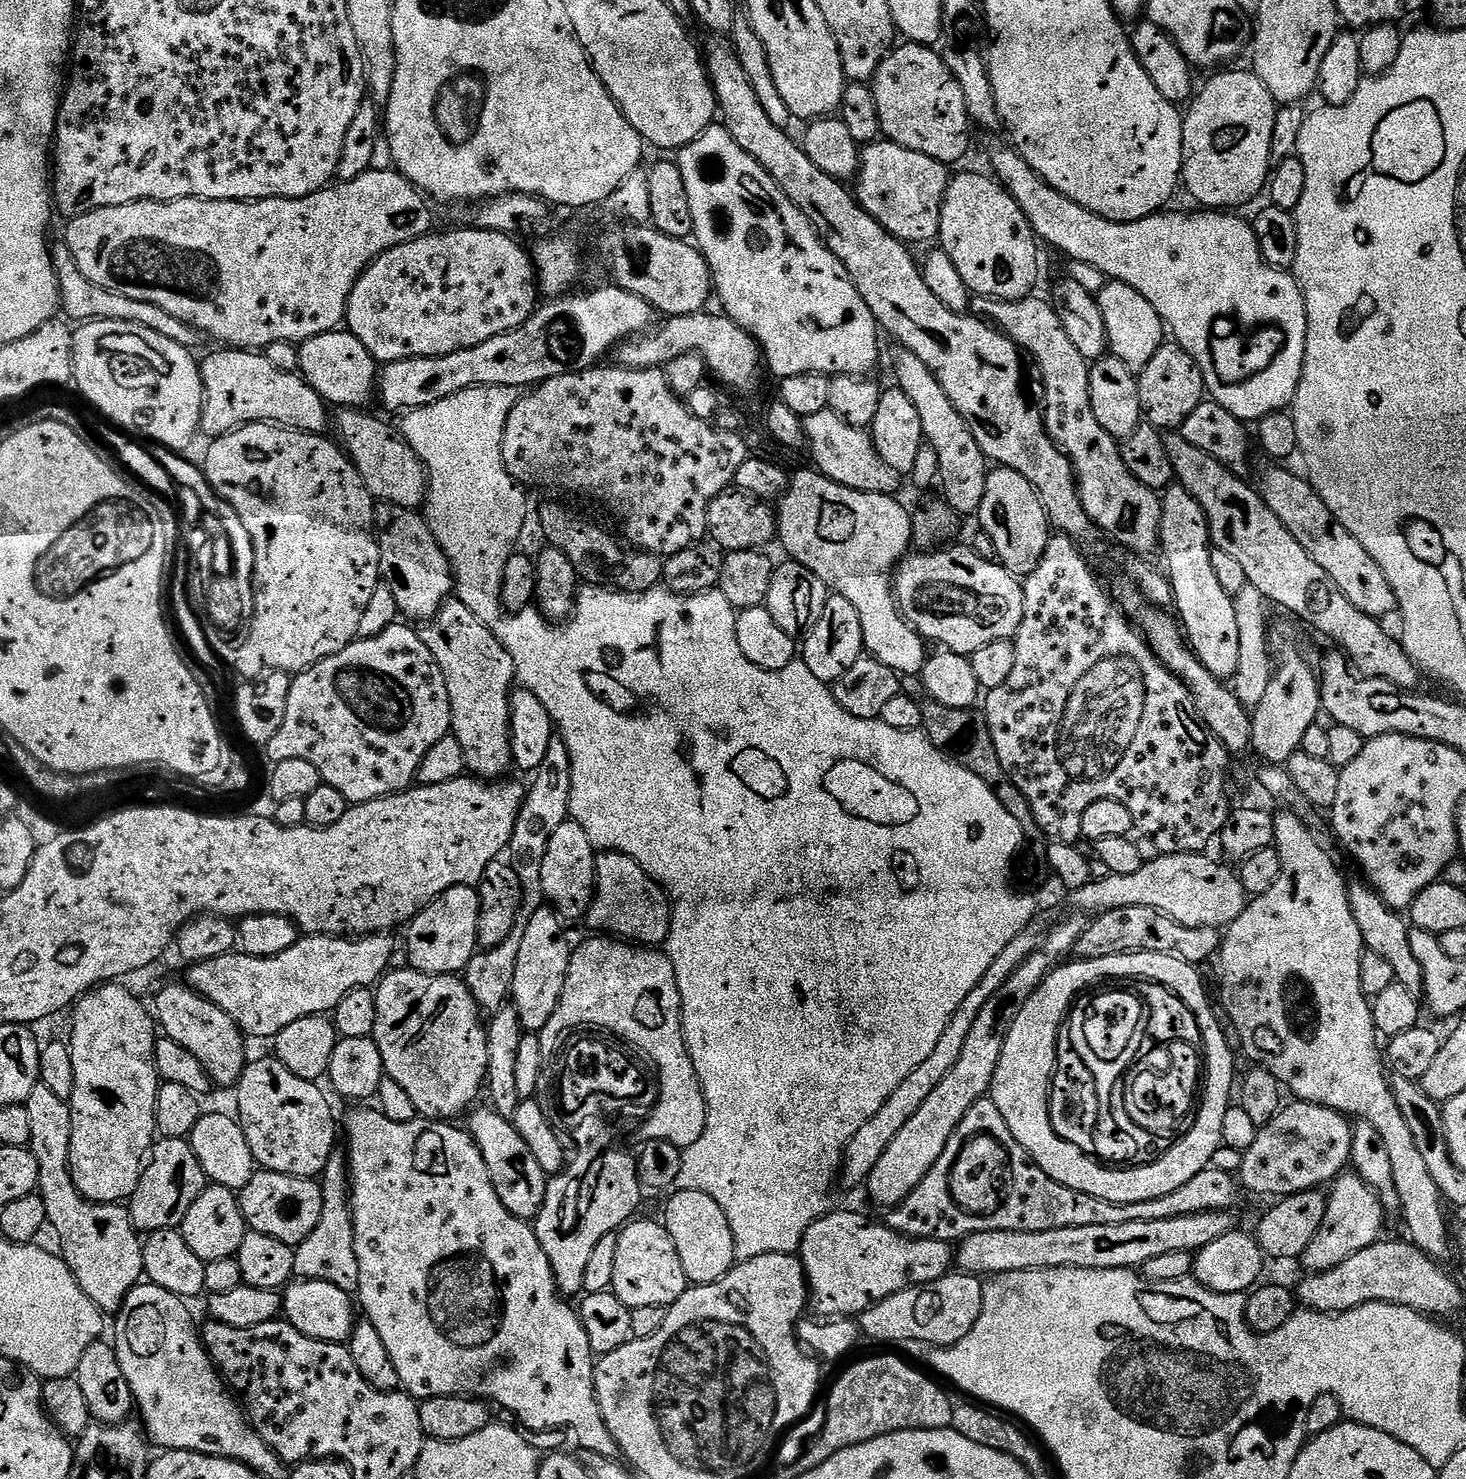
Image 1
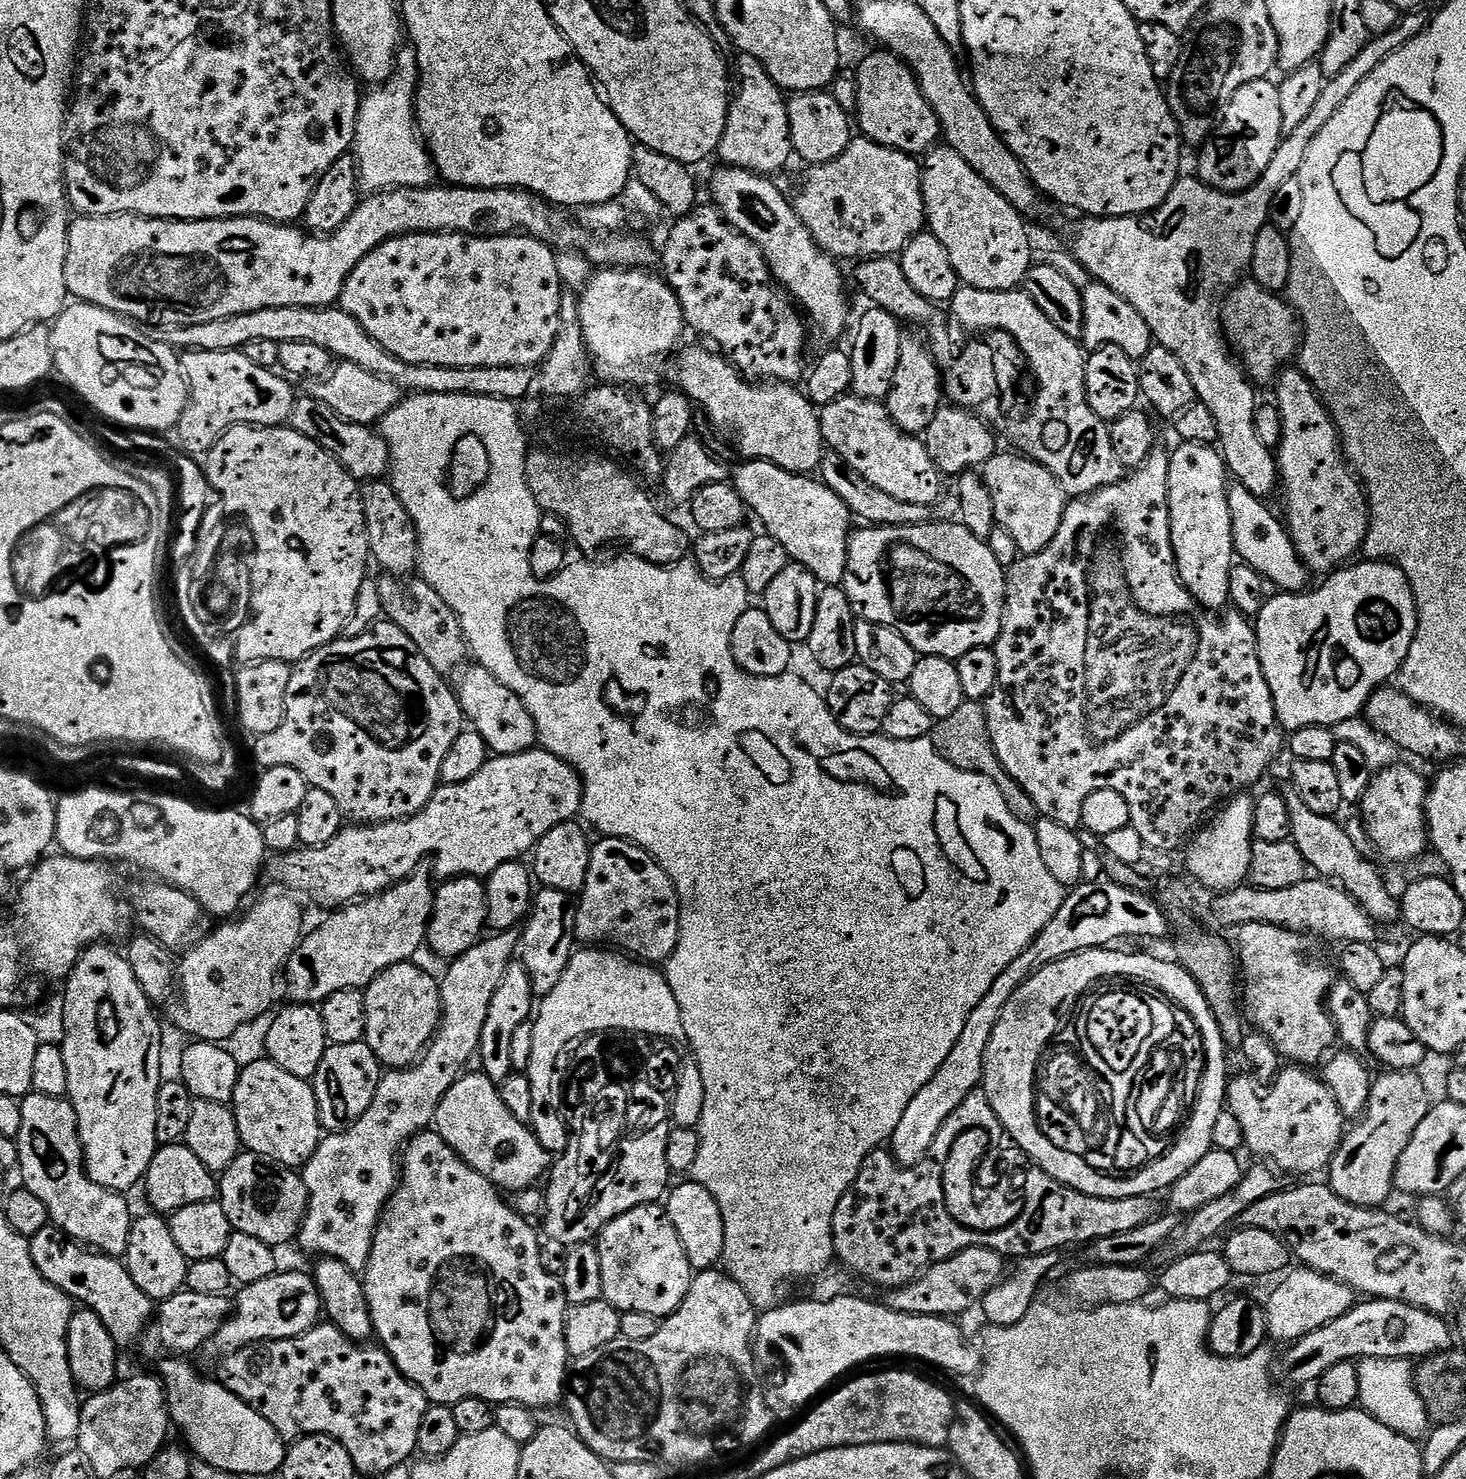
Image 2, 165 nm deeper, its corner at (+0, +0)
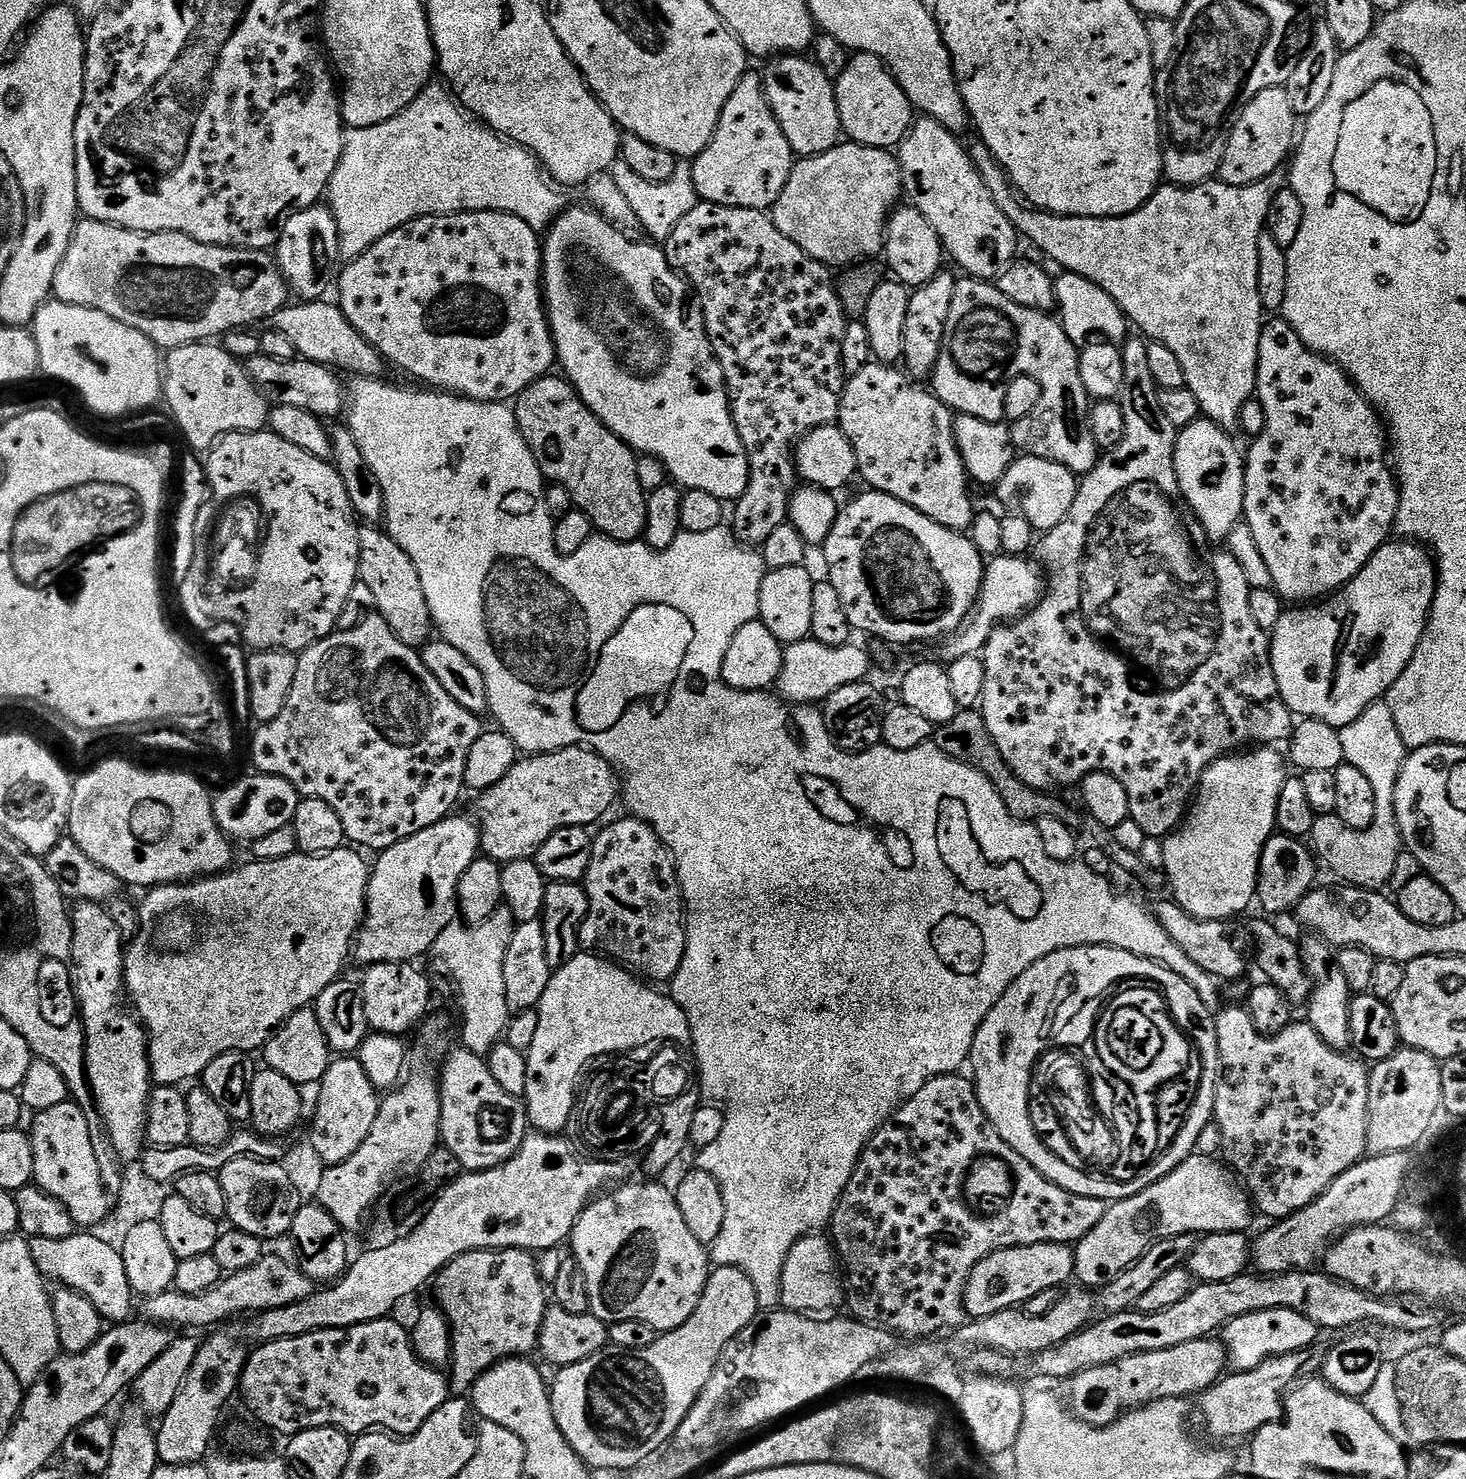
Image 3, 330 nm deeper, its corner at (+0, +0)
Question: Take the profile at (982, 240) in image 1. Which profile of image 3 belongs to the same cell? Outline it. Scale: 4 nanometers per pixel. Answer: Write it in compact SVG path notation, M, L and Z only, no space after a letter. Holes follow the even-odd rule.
M920 118L913 123L909 128L907 136L904 141L900 143L898 149L898 159L900 161L900 169L902 170L902 178L904 179L904 192L910 199L911 207L916 208L926 218L926 222L930 222L930 226L934 226L934 230L940 239L940 247L944 249L945 253L953 260L958 267L961 268L961 273L967 274L969 277L975 278L981 282L992 282L999 277L1000 273L1017 259L1016 240L1018 241L1018 233L1016 227L1010 222L1010 218L1006 218L1006 214L1002 214L1002 210L998 210L998 205L995 204L994 198L990 198L990 190L986 190L986 182L982 182L980 171L972 165L972 159L968 156L968 149L962 143L959 144L957 133L947 132L938 121L931 118Z

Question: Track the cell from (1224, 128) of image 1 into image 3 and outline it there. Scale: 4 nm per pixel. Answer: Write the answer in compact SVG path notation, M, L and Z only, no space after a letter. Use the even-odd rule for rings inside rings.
M1283 87L1267 88L1241 108L1235 117L1228 145L1220 163L1219 179L1230 186L1250 186L1281 171L1280 163L1289 159L1298 136L1298 117L1290 106L1290 98Z

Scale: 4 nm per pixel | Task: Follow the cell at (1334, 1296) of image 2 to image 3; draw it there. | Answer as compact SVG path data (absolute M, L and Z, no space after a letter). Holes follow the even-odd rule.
M1290 1308L1258 1310L1254 1314L1242 1314L1224 1325L1222 1329L1222 1339L1224 1345L1228 1347L1229 1365L1238 1372L1254 1370L1254 1366L1262 1366L1262 1362L1272 1356L1311 1349L1316 1335L1318 1335L1316 1324L1298 1310Z

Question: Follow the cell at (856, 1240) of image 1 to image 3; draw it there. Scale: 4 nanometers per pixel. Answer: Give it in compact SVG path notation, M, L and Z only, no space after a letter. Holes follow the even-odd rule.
M1035 1244L1021 1248L1003 1248L992 1252L972 1267L964 1287L962 1303L969 1317L979 1318L1027 1305L1038 1294L1052 1292L1059 1284L1067 1285L1076 1270L1076 1254L1066 1244Z

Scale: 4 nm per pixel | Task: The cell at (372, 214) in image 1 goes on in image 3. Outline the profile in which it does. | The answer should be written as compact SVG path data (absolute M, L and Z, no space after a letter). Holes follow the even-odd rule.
M81 219L76 226L76 233L72 236L70 246L58 266L58 274L54 278L52 287L55 299L73 304L74 306L86 306L146 334L155 342L156 347L161 350L181 348L183 344L195 344L197 342L208 342L213 338L223 337L225 332L233 332L235 328L247 329L256 326L259 320L271 321L278 310L286 307L290 300L288 284L280 268L276 265L273 253L259 248L223 248L217 244L198 242L181 232L135 232L129 228L119 228L116 224L104 224L101 220Z

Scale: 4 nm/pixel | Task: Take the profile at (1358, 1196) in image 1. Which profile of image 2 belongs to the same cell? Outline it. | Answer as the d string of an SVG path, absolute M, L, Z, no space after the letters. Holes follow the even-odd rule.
M1391 1070L1381 1071L1381 1076L1377 1075L1372 1082L1372 1089L1370 1090L1370 1102L1366 1106L1364 1113L1355 1121L1356 1124L1347 1129L1344 1133L1344 1140L1338 1146L1336 1153L1332 1155L1332 1162L1326 1169L1326 1183L1329 1188L1334 1190L1334 1194L1338 1194L1338 1198L1342 1198L1346 1202L1350 1202L1354 1206L1362 1206L1363 1208L1380 1208L1387 1202L1391 1196L1394 1196L1394 1185L1396 1182L1396 1167L1402 1158L1402 1154L1406 1150L1406 1146L1410 1146L1410 1138L1414 1138L1414 1130L1418 1130L1418 1126L1422 1126L1422 1118L1426 1118L1428 1109L1430 1107L1430 1099L1428 1100L1428 1088L1424 1085L1424 1080L1419 1075L1419 1071L1413 1070L1410 1072L1394 1072Z

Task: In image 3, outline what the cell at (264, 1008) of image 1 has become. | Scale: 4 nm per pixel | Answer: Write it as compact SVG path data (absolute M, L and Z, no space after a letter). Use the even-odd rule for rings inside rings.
M456 815L410 834L375 857L368 877L364 919L354 941L354 960L360 966L419 961L423 952L431 953L438 934L457 919L458 882L481 851L477 821Z

